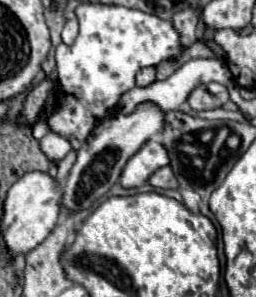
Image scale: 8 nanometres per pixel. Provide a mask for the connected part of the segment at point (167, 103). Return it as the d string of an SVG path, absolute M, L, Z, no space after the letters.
M219 58L189 60L189 62L185 62L183 66L179 66L167 80L163 80L163 82L153 82L153 84L145 86L145 88L135 86L133 90L125 92L125 94L121 96L121 100L119 100L119 110L121 110L123 114L129 114L137 104L147 102L147 100L149 100L149 102L155 102L155 104L157 104L161 110L165 110L165 112L177 110L177 108L183 106L183 102L187 100L187 96L189 96L189 92L191 92L193 88L197 88L199 84L207 84L207 82L219 82L219 84L225 84L225 86L231 82L231 72L229 72L225 60L219 60Z

